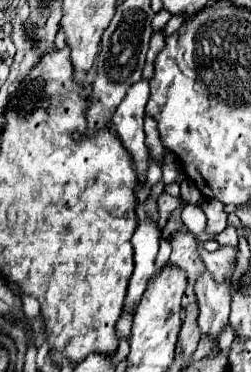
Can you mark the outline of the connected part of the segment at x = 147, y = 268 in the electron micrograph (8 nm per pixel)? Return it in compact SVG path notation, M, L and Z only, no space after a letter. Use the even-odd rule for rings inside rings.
M142 217L138 223L138 229L132 237L134 247L134 273L128 283L128 295L122 309L120 319L116 321L116 337L118 339L130 339L132 331L132 315L138 307L138 301L142 299L142 293L146 289L148 279L156 273L156 253L158 253L158 241L160 241L160 229L156 223L152 223L148 217Z

